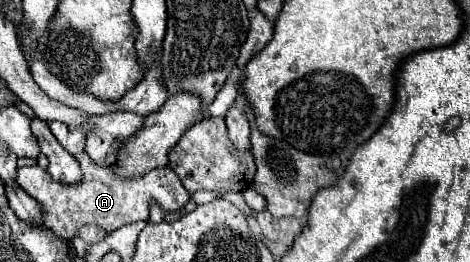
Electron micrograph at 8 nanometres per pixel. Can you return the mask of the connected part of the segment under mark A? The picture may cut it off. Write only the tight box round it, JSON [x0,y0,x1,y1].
[17,153,191,241]

